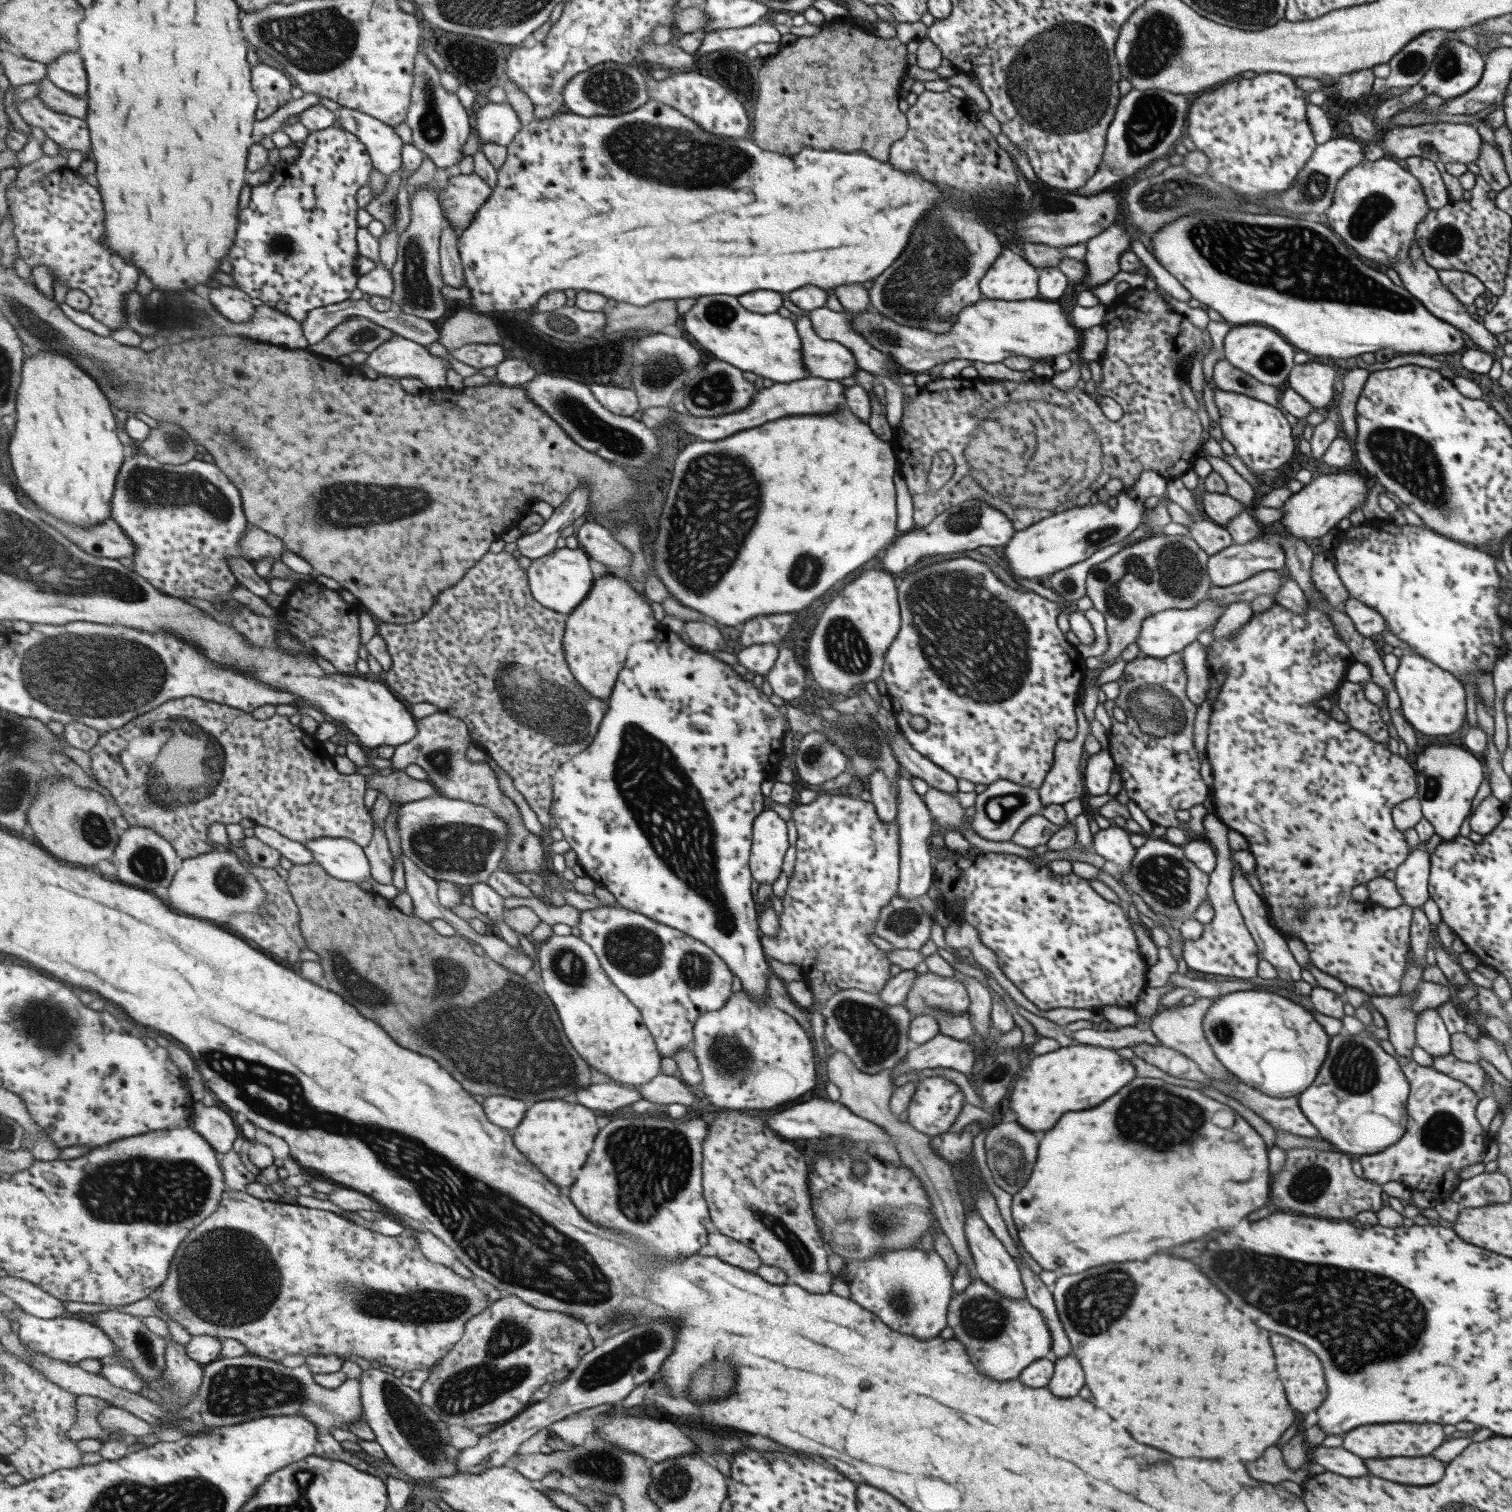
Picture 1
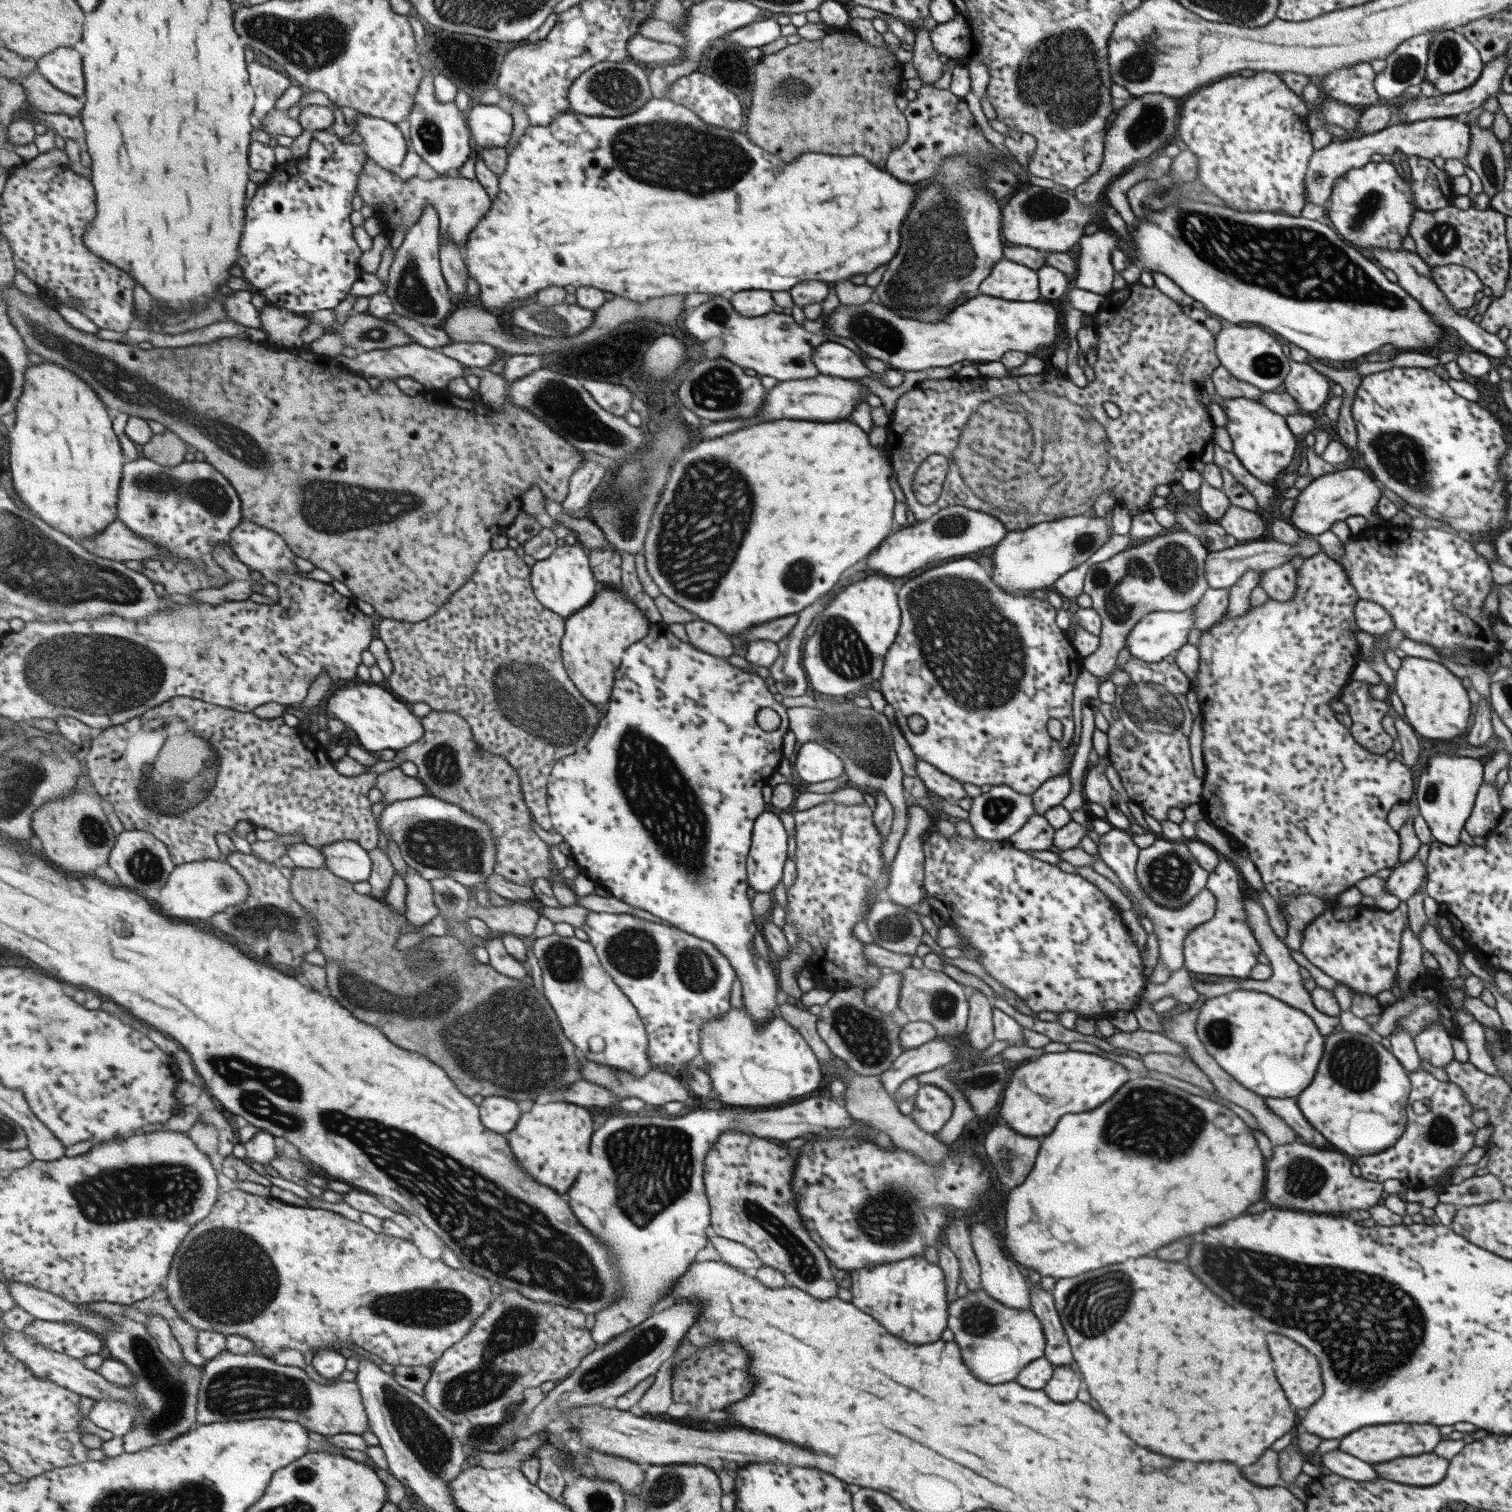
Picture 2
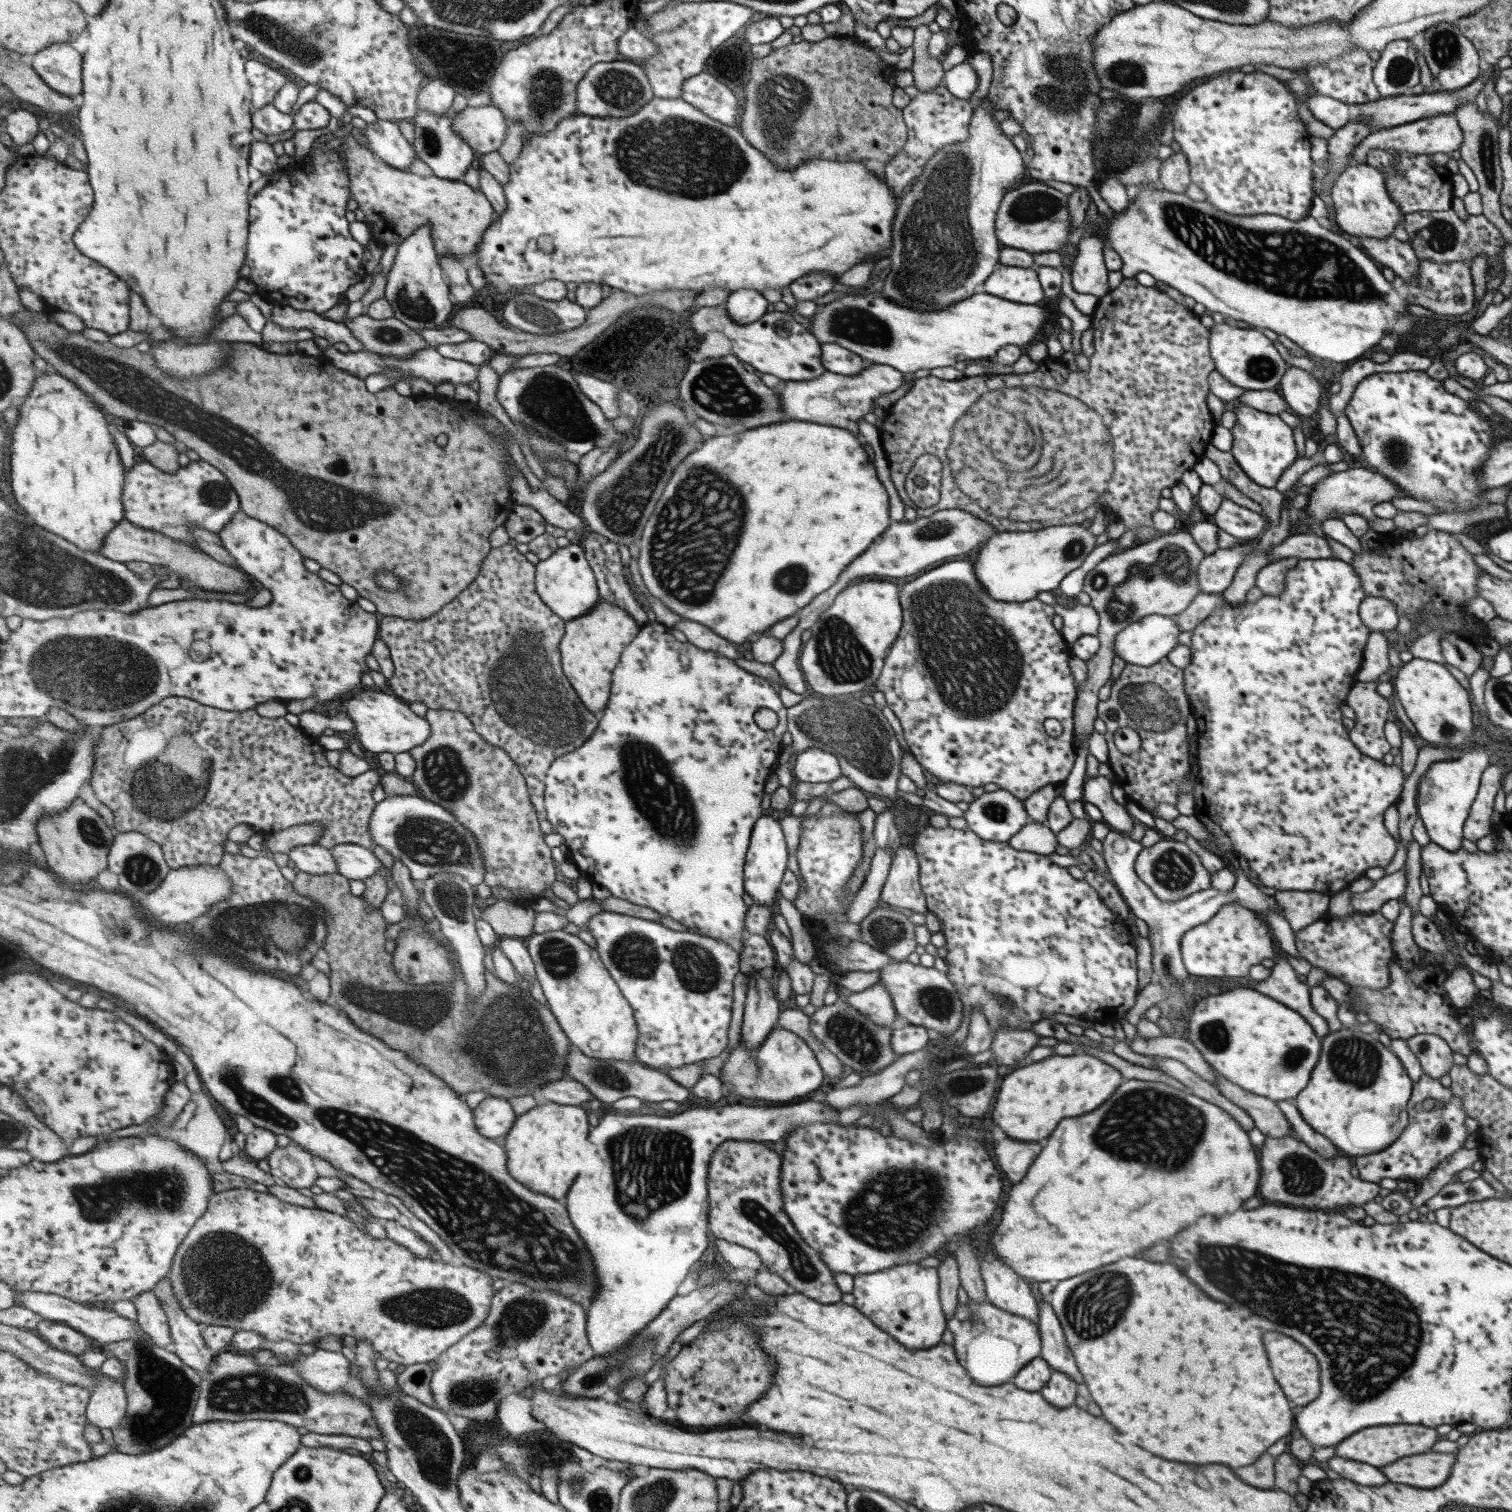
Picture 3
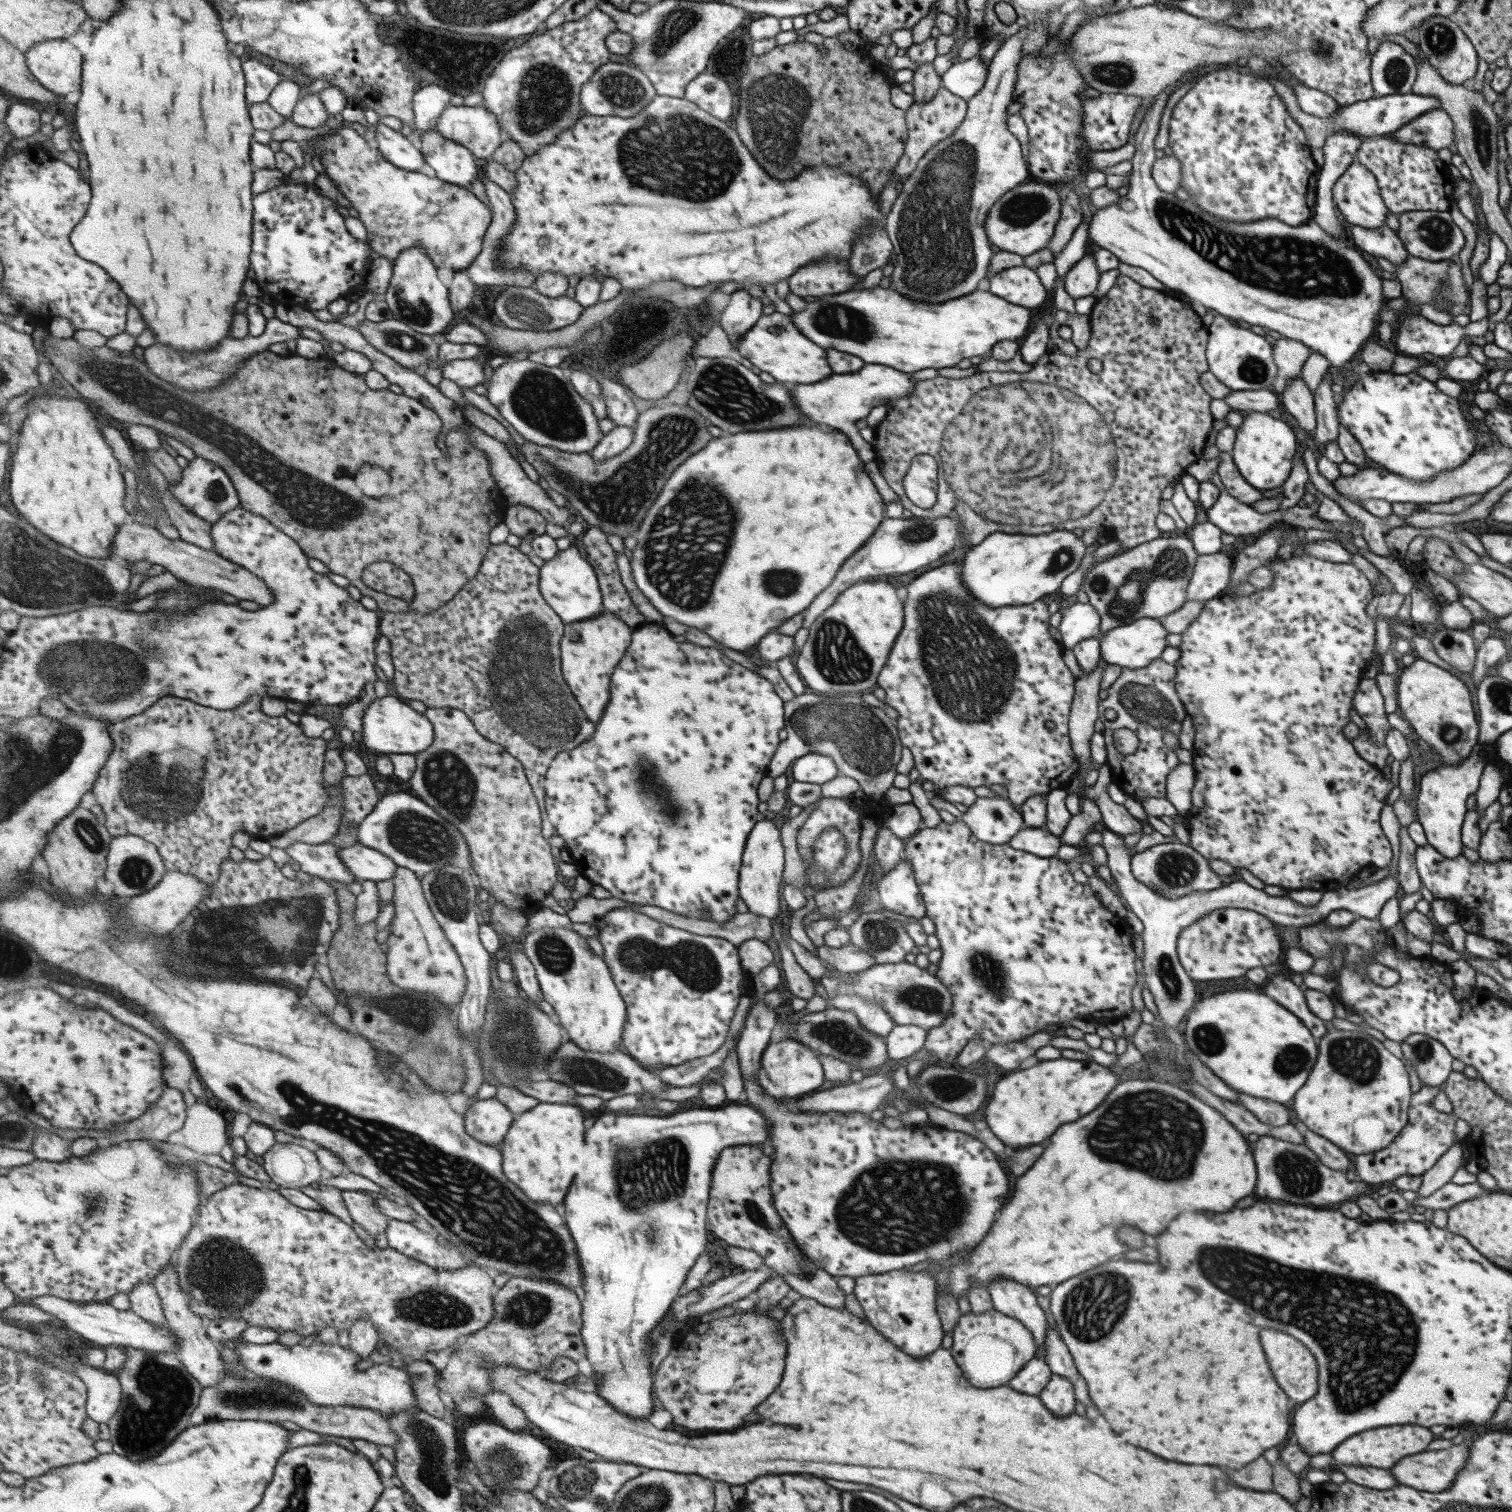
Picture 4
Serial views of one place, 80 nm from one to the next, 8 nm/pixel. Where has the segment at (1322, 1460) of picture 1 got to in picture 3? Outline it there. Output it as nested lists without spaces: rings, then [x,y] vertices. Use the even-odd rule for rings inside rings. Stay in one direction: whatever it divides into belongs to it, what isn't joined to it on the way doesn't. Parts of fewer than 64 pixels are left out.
[[[1333,1455],[1326,1460],[1326,1463],[1341,1478],[1351,1480],[1361,1486],[1379,1486],[1387,1482],[1385,1476],[1377,1468],[1361,1464],[1361,1462],[1353,1462],[1353,1460],[1345,1460],[1345,1458]]]

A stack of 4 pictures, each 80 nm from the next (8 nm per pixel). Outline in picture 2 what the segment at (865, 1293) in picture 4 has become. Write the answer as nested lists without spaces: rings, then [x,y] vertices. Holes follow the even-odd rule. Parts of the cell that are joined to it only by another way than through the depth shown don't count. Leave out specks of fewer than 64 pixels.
[[[913,1255],[863,1270],[848,1272],[850,1303],[871,1314],[889,1334],[905,1342],[935,1342],[946,1328],[946,1278],[939,1265],[929,1263],[923,1255]]]

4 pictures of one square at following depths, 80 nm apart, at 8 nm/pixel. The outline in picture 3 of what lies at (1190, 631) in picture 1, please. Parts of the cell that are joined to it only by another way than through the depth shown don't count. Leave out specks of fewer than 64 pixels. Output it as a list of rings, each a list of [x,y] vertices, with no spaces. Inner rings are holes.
[[[1150,614],[1140,618],[1137,622],[1123,627],[1115,635],[1113,646],[1113,658],[1121,658],[1125,665],[1152,666],[1167,657],[1169,651],[1173,651],[1177,643],[1177,634],[1180,630],[1173,617],[1160,614]]]

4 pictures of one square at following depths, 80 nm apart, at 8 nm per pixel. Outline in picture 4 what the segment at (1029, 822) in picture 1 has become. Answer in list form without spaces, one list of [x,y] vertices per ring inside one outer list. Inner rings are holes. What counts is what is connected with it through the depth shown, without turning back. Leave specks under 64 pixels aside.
[[[1024,826],[1010,838],[1008,845],[1015,850],[1023,850],[1039,858],[1051,858],[1056,856],[1059,842],[1058,837],[1049,834],[1045,828]]]

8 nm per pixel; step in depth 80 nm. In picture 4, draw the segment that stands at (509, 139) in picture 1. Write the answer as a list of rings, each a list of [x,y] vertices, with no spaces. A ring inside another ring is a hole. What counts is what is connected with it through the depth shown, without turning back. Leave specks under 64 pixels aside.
[[[452,106],[434,122],[448,139],[469,147],[477,158],[489,158],[505,139],[497,114],[485,106]]]

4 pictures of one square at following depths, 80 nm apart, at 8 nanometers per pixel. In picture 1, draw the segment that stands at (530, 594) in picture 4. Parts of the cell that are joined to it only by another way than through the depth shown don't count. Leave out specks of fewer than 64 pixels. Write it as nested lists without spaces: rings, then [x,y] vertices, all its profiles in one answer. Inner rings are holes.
[[[501,551],[499,554],[488,553],[457,586],[445,590],[421,620],[382,623],[378,629],[378,634],[388,644],[393,660],[391,670],[386,671],[383,679],[385,683],[411,704],[429,702],[439,711],[464,721],[475,745],[511,776],[516,790],[537,814],[545,830],[551,818],[554,786],[560,766],[591,746],[610,709],[609,700],[595,698],[578,681],[566,660],[563,645],[567,619],[568,614],[551,610],[535,600],[528,571],[521,568],[513,554]],[[503,666],[507,666],[507,674],[497,674],[497,682],[493,682],[493,674]],[[507,706],[527,726],[519,724],[505,710]]]

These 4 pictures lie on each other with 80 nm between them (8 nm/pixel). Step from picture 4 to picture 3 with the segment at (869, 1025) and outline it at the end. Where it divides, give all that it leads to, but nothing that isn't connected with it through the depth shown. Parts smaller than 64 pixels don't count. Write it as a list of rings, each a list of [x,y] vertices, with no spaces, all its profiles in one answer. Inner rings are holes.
[[[875,983],[861,992],[846,994],[843,1002],[849,1004],[859,1014],[869,1017],[869,1022],[891,1030],[895,1018],[895,1010],[891,1002],[891,996],[887,994],[885,985]]]

